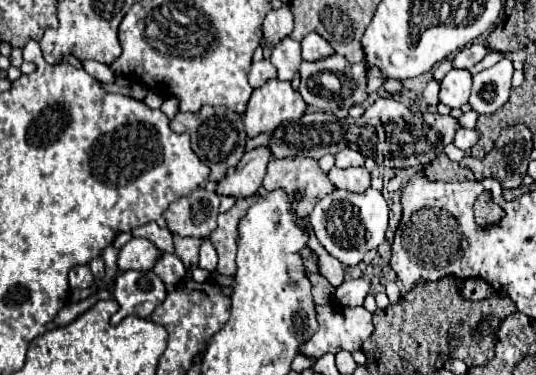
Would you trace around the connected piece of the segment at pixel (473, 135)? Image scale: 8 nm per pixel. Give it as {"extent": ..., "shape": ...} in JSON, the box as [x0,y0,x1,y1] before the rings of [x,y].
{"extent":[454,127,478,151],"shape":[[[462,127],[462,129],[456,131],[454,145],[456,145],[458,149],[468,151],[476,141],[478,141],[478,133],[476,133],[476,129],[464,129],[464,127]]]}

